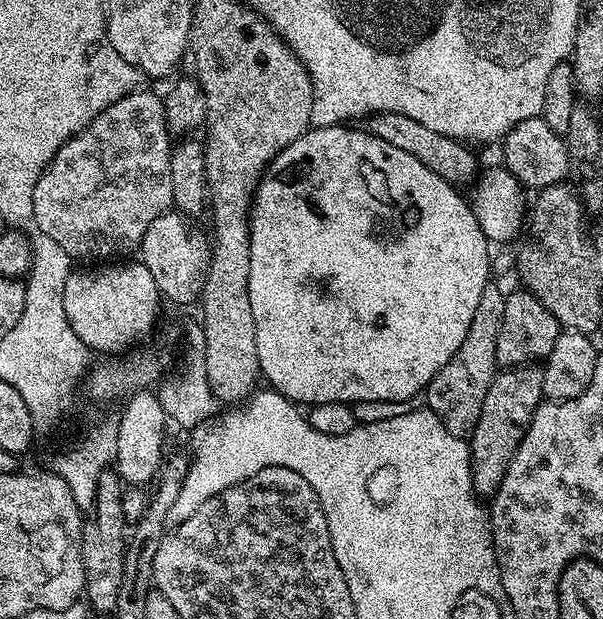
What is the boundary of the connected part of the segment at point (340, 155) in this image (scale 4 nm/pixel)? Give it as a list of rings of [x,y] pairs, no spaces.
[[[353,125],[335,127],[310,126],[287,149],[279,152],[265,169],[253,193],[253,208],[249,211],[249,236],[251,237],[251,273],[249,296],[251,317],[255,317],[255,345],[259,365],[272,390],[292,403],[312,405],[339,401],[350,405],[357,403],[401,403],[405,398],[420,396],[429,386],[431,377],[451,361],[455,349],[463,345],[471,317],[479,305],[485,284],[491,279],[491,243],[486,239],[476,220],[466,196],[461,196],[454,184],[448,183],[439,173],[431,173],[423,161],[415,161],[411,153],[395,149],[387,141],[379,141],[368,129],[356,131]]]

